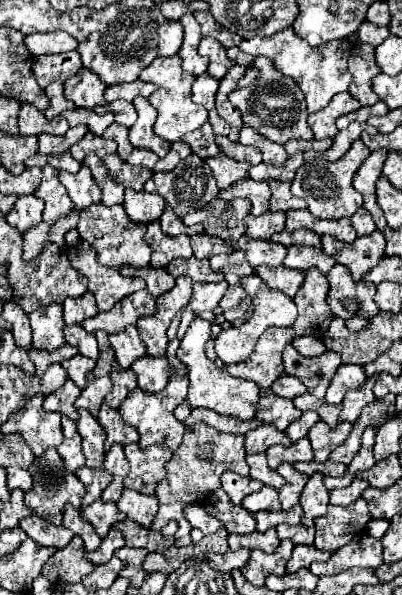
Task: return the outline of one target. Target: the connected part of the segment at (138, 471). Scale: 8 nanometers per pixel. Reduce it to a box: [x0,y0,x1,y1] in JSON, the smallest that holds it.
[125,443,173,495]

